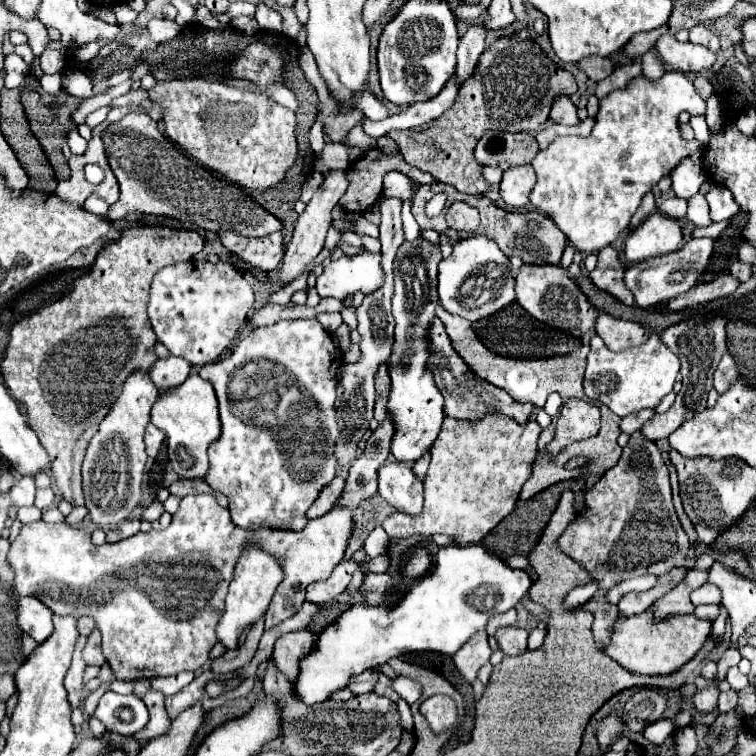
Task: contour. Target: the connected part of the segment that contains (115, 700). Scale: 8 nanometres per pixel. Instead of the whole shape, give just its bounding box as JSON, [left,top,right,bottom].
[92,692,148,736]

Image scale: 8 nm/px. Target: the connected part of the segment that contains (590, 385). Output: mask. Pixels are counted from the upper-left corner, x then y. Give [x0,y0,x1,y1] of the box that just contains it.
[584,332,680,416]

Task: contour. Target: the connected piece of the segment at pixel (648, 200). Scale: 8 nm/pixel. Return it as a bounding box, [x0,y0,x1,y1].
[630,192,656,230]

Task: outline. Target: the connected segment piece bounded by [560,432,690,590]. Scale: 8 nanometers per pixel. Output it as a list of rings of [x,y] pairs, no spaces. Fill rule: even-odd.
[[[640,432],[632,434],[632,442],[626,444],[618,464],[606,470],[604,476],[586,492],[586,510],[560,536],[560,546],[564,554],[572,556],[576,562],[586,566],[592,578],[604,590],[612,588],[622,578],[632,578],[646,572],[662,576],[674,568],[688,566],[686,554],[688,554],[690,542],[674,512],[670,482],[668,482],[668,468],[654,442],[646,440]]]

